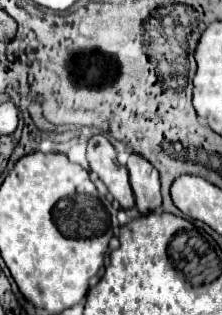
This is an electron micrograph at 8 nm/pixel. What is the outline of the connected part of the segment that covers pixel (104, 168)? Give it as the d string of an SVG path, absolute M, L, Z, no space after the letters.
M97 134L89 140L87 160L89 160L89 168L97 172L97 176L103 180L103 184L109 188L109 192L121 204L121 208L125 210L133 208L135 196L131 192L129 172L125 166L117 162L115 148L103 134Z

